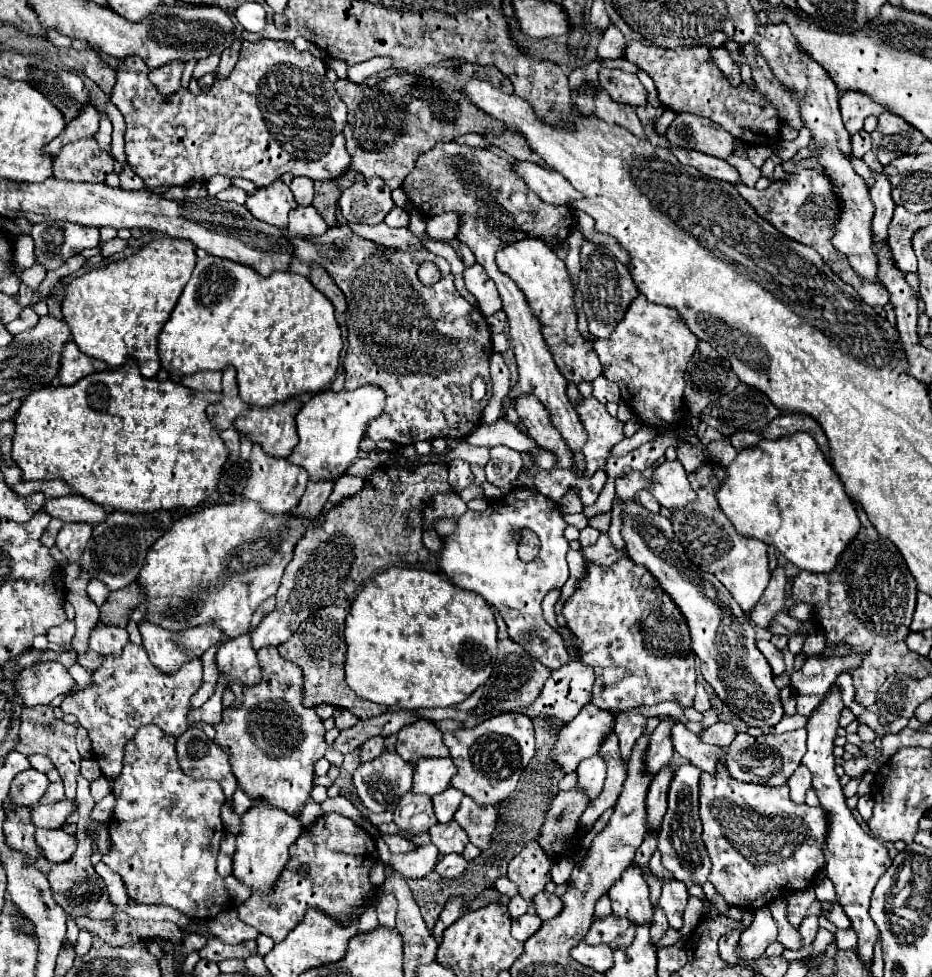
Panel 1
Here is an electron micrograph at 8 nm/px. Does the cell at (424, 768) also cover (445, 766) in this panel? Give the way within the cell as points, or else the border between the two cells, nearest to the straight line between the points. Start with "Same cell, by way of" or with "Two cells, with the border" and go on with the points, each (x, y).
Same cell, by way of (434, 764)

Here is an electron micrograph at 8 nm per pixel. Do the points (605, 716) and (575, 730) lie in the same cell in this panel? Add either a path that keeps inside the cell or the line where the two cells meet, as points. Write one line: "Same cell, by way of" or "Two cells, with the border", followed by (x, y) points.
Same cell, by way of (590, 723)

